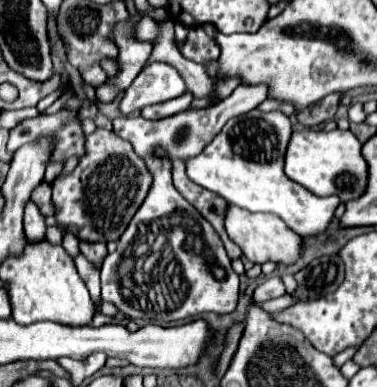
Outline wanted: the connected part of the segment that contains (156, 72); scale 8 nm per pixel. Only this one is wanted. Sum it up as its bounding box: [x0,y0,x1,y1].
[119,63,185,113]

